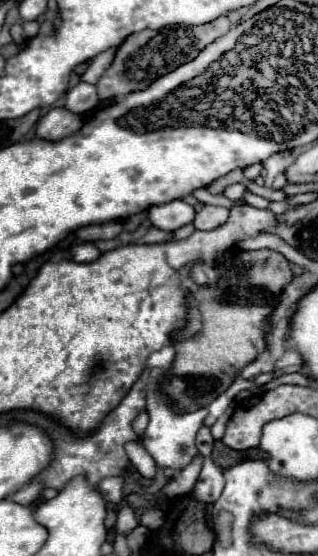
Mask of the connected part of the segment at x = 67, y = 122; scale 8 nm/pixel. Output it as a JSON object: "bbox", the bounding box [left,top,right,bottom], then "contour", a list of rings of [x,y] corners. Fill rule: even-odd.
{"bbox":[37,107,83,141],"contour":[[[53,107],[49,109],[37,123],[37,137],[59,141],[63,137],[73,135],[83,125],[83,117],[77,113],[71,113],[65,107]]]}

